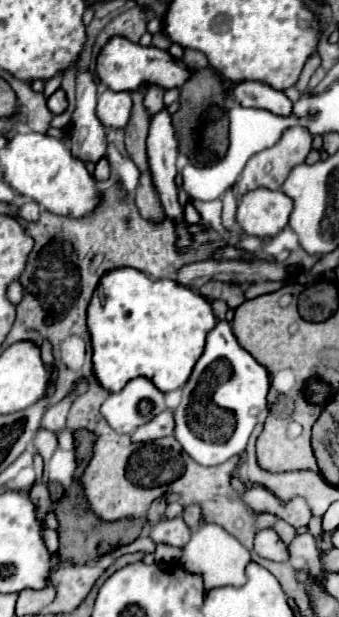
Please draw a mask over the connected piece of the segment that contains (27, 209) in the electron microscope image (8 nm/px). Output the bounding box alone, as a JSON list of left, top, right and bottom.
[18,202,40,222]

